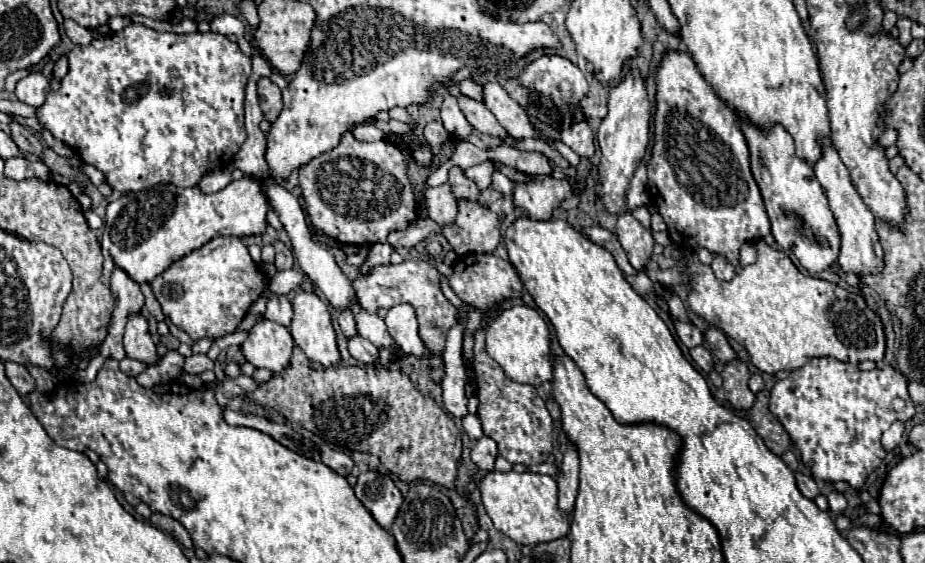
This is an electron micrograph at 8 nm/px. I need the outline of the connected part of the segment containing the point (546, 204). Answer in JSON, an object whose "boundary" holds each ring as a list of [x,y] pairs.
{"boundary":[[[535,175],[533,181],[517,183],[513,189],[513,203],[531,219],[547,221],[553,209],[561,205],[563,199],[573,195],[569,181],[555,179],[551,175]]]}

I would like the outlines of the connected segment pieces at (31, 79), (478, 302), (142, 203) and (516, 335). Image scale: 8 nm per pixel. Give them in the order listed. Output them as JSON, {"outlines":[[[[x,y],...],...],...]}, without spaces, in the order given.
{"outlines":[[[[29,73],[27,77],[17,81],[17,89],[15,95],[19,101],[31,105],[31,107],[39,107],[45,103],[47,93],[51,91],[49,81],[43,77],[43,73]]],[[[467,253],[467,255],[461,255],[461,257],[457,257],[457,261],[453,263],[453,273],[451,273],[451,277],[449,277],[449,285],[451,285],[451,289],[455,291],[455,295],[461,299],[461,301],[465,301],[465,303],[469,303],[475,311],[471,311],[469,313],[469,327],[467,327],[467,331],[465,331],[465,341],[463,341],[463,361],[467,363],[467,397],[471,397],[473,393],[475,393],[475,385],[473,385],[473,371],[469,369],[469,365],[471,365],[471,347],[473,347],[473,339],[471,339],[471,335],[473,335],[473,331],[479,327],[479,323],[481,323],[481,317],[483,317],[483,311],[485,309],[489,309],[491,305],[501,305],[505,299],[509,299],[509,297],[521,297],[521,279],[519,279],[519,275],[515,273],[515,269],[513,269],[513,265],[509,263],[509,261],[503,261],[503,259],[499,259],[499,257],[495,257],[495,255],[491,255],[491,253],[481,253],[481,255],[477,255],[477,253]]],[[[241,177],[239,181],[231,181],[225,189],[217,193],[201,193],[197,187],[181,189],[177,185],[157,185],[139,193],[125,193],[117,201],[109,203],[107,207],[107,221],[105,231],[101,237],[101,245],[107,247],[115,267],[123,269],[133,281],[151,283],[157,275],[161,275],[171,263],[179,261],[183,255],[199,249],[207,241],[219,235],[259,235],[265,231],[265,215],[267,215],[269,203],[261,189],[261,181],[251,177]]],[[[527,305],[503,309],[487,329],[487,353],[501,365],[505,375],[517,383],[541,385],[553,379],[551,359],[551,333],[545,319]]]]}

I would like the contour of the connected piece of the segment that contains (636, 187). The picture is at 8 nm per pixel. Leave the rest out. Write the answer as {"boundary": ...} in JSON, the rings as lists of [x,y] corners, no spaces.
{"boundary":[[[641,163],[635,171],[635,177],[631,181],[631,187],[629,187],[629,193],[627,193],[627,205],[629,205],[629,211],[637,209],[637,207],[643,207],[647,203],[647,193],[645,193],[645,185],[647,185],[647,167]]]}

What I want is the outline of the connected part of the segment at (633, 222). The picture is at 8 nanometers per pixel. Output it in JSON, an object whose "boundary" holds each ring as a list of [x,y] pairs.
{"boundary":[[[629,211],[619,215],[615,235],[617,235],[621,247],[625,249],[633,269],[637,269],[637,271],[645,269],[645,265],[653,253],[653,245],[655,245],[653,235]]]}

